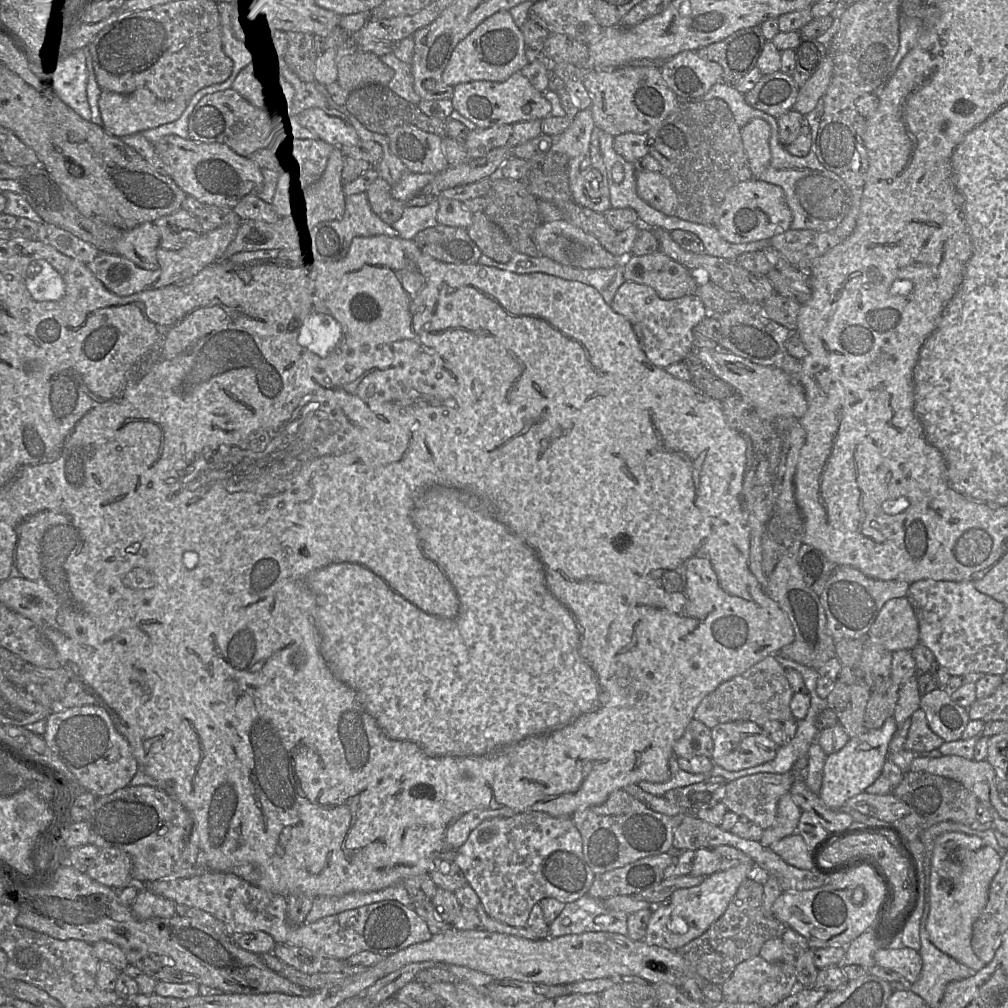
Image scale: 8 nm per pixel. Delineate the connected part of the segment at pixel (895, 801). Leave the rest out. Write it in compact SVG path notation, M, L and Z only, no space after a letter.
M867 792L848 799L840 811L856 810L885 822L897 822L909 813L908 806L892 793L875 795Z

